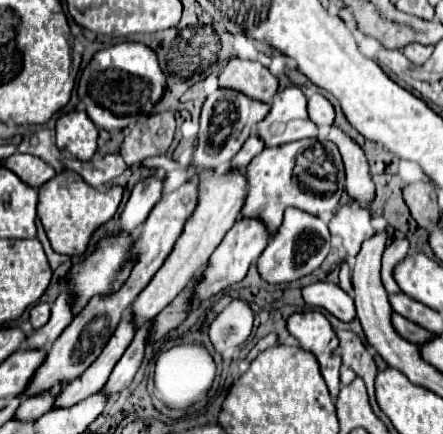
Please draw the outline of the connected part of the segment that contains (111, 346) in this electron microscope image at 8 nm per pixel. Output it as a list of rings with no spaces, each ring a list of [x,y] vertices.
[[[127,310],[127,314],[123,314],[117,330],[113,332],[111,340],[107,342],[99,358],[79,378],[75,378],[75,382],[69,382],[63,390],[59,390],[59,394],[55,394],[53,408],[75,406],[77,402],[89,398],[91,394],[99,392],[105,386],[111,370],[115,368],[115,362],[119,362],[119,358],[125,352],[125,346],[135,336],[135,328],[131,328],[129,320],[131,320],[131,312]]]

